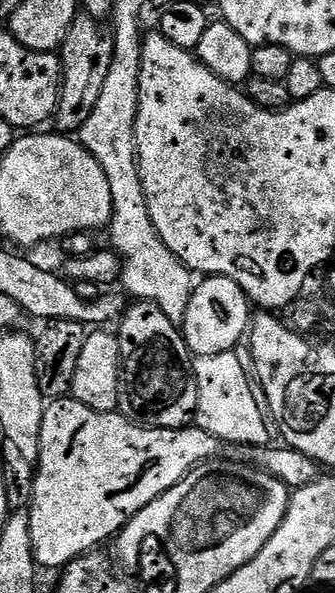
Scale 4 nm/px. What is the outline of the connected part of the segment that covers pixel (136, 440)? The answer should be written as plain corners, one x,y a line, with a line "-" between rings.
72,397
54,399
46,406
42,421
41,453
35,464
37,476
33,479
32,503
30,505
31,545
38,568
57,567
56,569
64,569
74,559
80,559
82,555
90,554
94,549
100,548
97,547
100,543
107,542
109,538
110,542
114,537
120,535
121,530
135,517
135,513
139,513
144,507
151,505
151,501
155,501
155,497
167,493
167,489
176,485
188,471
192,471
194,467
200,463
205,463
208,459
218,458
222,454
222,441
211,433
204,432
196,425
188,427
146,427
138,425
132,418
129,419
124,419
121,413
117,411
96,411

